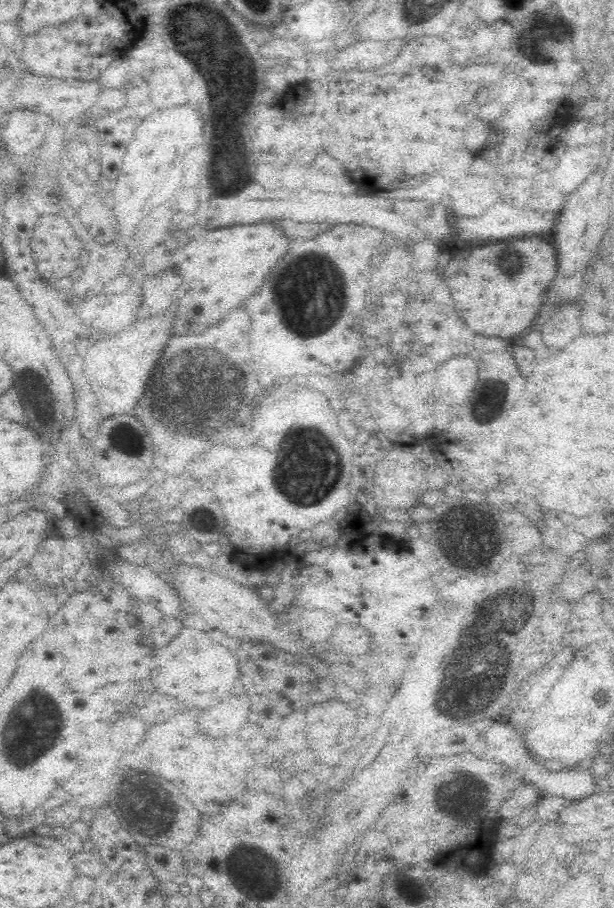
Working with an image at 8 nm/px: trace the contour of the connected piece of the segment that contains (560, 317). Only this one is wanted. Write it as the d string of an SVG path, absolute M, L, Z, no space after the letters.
M564 303L551 317L547 320L546 326L541 328L540 338L548 346L558 346L564 348L570 344L576 336L582 334L582 326L578 322L578 316L582 314L582 308L576 307L576 304Z

